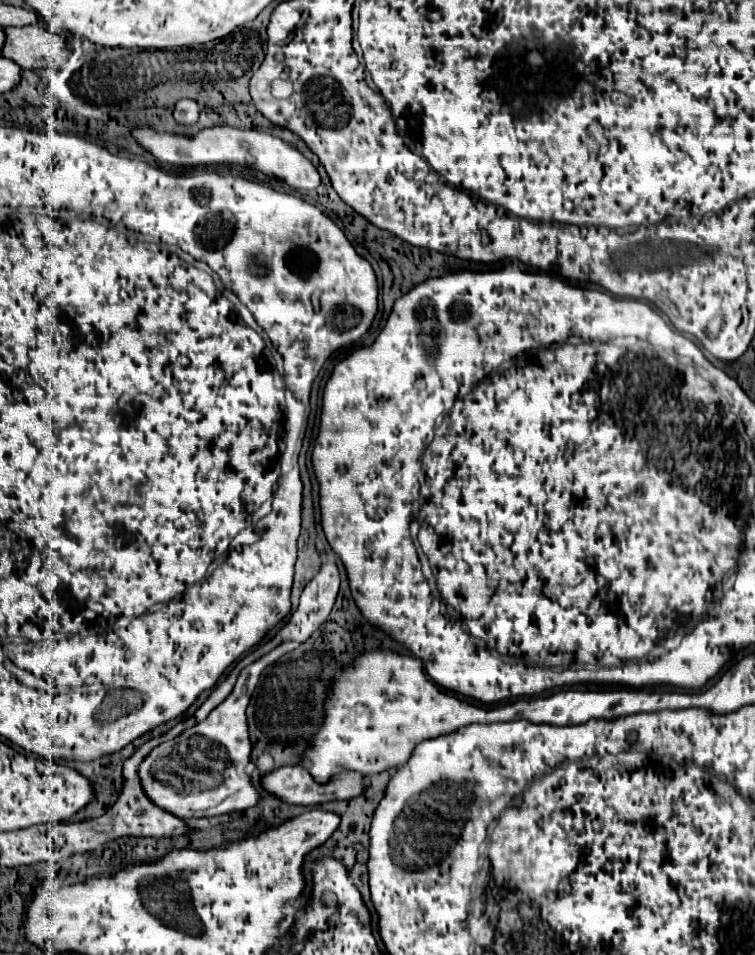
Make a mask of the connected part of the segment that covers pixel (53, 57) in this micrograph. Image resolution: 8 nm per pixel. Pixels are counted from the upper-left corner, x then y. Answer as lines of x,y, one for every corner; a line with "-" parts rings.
43,26
3,28
3,32
5,46
1,50
1,56
13,60
25,70
59,66
71,56
67,42

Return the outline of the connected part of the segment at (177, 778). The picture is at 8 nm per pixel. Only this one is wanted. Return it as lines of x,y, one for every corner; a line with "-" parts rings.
283,642
269,654
245,666
231,696
227,696
227,700
223,700
203,722
187,728
177,738
159,744
143,758
139,764
139,780
145,796
153,804
177,818
203,818
247,810
259,802
259,792
251,784
249,774
243,770
249,764
251,754
245,708
261,670
297,646
297,642

